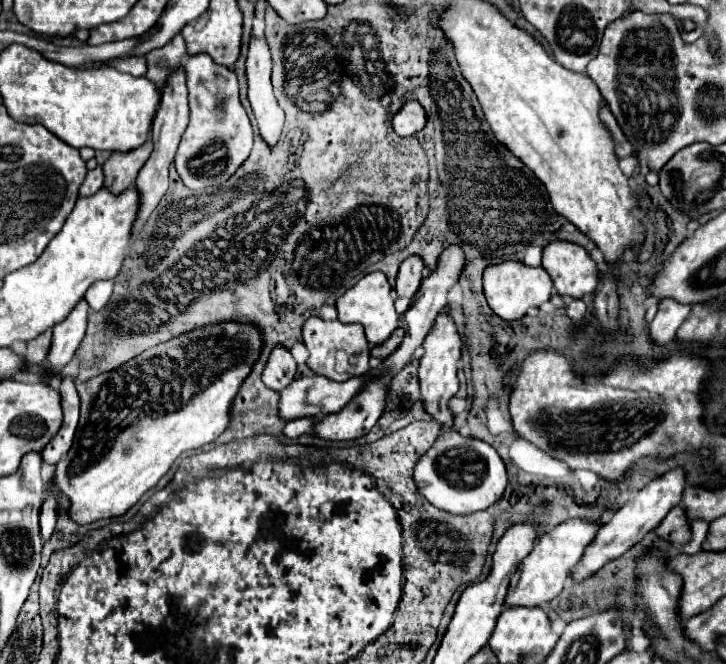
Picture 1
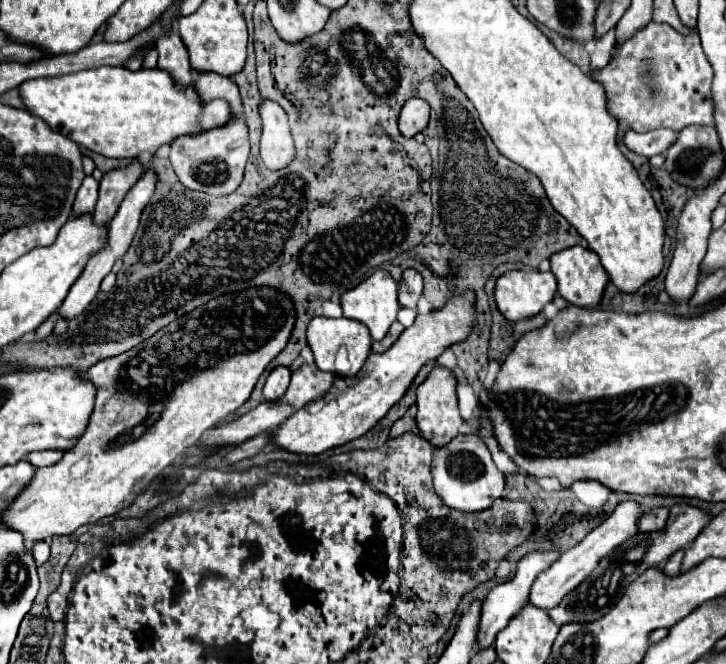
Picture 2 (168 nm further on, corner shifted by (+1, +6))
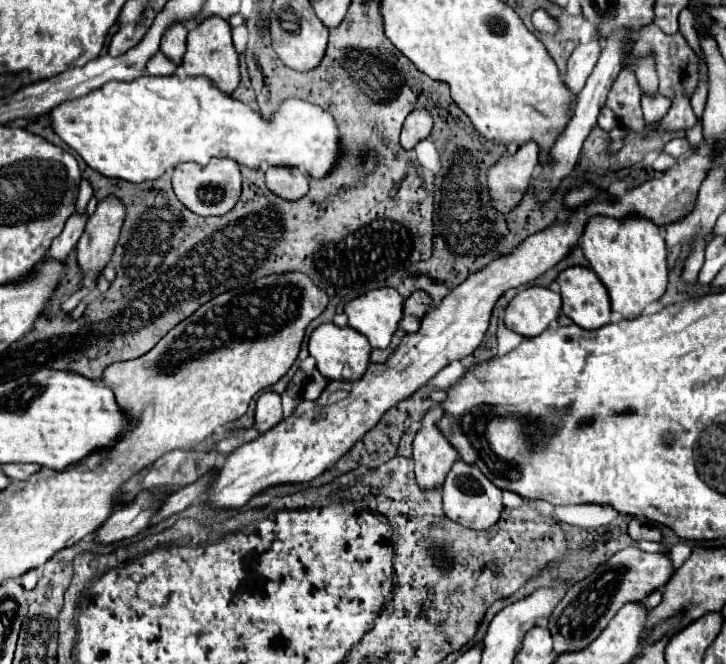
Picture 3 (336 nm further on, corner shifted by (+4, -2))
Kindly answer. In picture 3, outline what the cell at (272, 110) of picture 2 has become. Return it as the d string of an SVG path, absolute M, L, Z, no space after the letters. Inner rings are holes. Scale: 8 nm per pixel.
M266 169L266 187L286 201L302 199L308 189L308 177L300 169Z

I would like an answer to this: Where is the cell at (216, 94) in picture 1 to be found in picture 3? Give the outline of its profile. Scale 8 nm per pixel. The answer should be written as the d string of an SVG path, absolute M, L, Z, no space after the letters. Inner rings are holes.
M212 159L206 167L192 163L176 165L172 173L172 189L178 201L192 213L200 217L224 215L240 199L240 167L234 161L220 161L220 159Z

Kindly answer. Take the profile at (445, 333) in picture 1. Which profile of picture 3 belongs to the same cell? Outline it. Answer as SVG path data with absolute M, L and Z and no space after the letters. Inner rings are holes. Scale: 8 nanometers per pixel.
M432 407L422 423L422 429L414 437L414 473L422 491L442 487L452 465L458 461L456 449L452 449L446 437L436 429L436 421L442 417L442 409Z

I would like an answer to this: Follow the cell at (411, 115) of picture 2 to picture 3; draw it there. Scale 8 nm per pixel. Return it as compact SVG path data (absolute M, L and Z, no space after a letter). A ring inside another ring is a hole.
M426 109L412 111L404 121L400 143L404 149L414 149L414 145L426 139L430 131L432 131L432 115Z

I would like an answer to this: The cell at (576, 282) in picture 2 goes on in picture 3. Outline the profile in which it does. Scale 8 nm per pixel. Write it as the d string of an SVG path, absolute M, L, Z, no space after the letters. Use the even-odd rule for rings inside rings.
M570 267L558 275L562 311L578 327L600 329L610 323L610 301L604 285L592 269Z

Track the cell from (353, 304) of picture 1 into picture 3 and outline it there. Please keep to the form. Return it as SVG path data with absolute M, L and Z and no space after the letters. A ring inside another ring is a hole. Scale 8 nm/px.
M384 287L352 299L344 313L348 315L348 325L368 337L372 347L386 349L402 319L402 307L404 297L396 289Z

